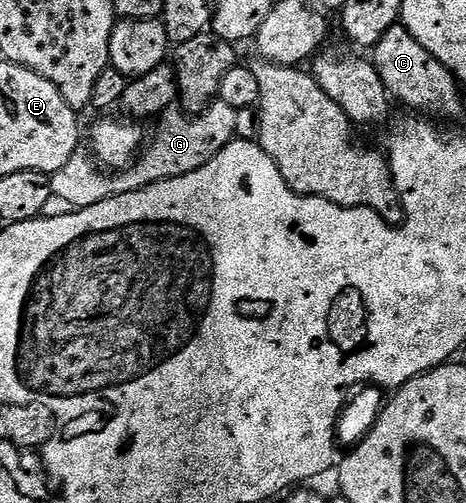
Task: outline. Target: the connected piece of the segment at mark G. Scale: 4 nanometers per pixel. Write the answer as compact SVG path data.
M217 99L204 113L176 113L176 117L163 115L158 118L159 126L156 127L155 134L152 137L150 134L141 150L141 156L130 167L110 173L100 168L90 152L74 153L69 163L61 167L61 171L50 174L52 198L56 202L64 201L67 204L64 206L72 210L93 207L93 203L101 203L110 197L125 195L129 191L144 189L153 183L161 183L181 175L189 175L205 167L209 159L216 157L230 141L236 140L237 109L229 107L229 103Z

